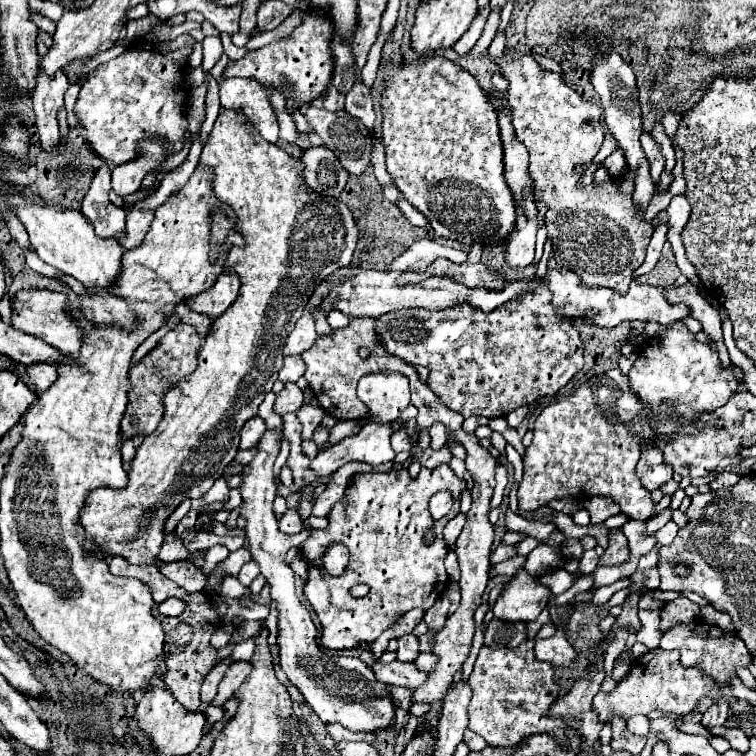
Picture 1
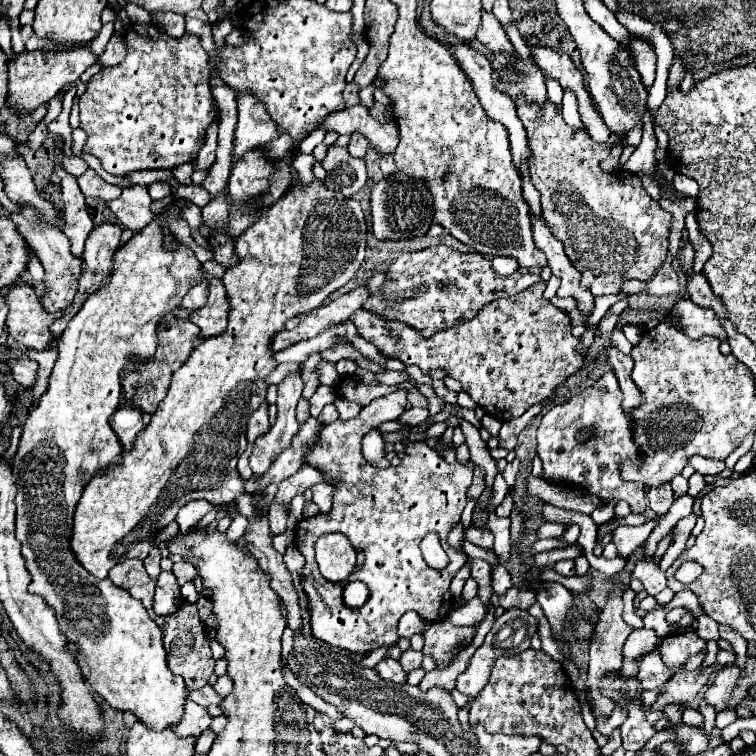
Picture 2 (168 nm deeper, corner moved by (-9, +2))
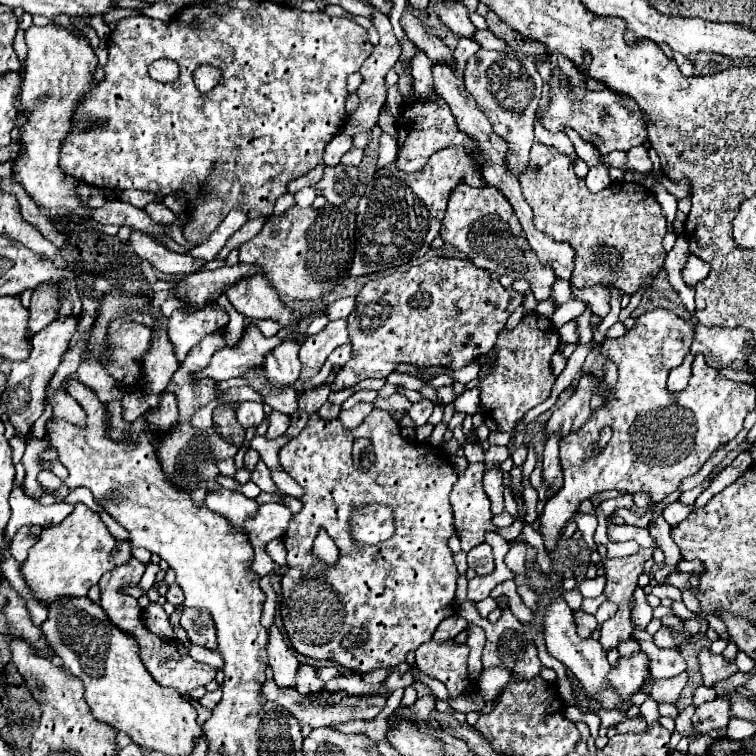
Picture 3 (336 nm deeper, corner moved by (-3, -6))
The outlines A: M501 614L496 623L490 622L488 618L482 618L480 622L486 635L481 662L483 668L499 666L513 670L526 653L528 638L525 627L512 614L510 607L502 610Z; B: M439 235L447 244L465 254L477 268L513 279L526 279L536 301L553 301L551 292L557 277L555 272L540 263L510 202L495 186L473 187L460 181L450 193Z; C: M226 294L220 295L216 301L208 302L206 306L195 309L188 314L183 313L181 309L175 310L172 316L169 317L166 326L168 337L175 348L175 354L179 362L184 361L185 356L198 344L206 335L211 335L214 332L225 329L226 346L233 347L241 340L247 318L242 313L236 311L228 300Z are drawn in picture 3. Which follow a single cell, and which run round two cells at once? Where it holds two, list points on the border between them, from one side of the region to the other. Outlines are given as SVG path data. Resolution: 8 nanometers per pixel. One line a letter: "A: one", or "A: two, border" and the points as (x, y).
A: one
B: one
C: two, border (214, 301), (228, 315), (225, 328)

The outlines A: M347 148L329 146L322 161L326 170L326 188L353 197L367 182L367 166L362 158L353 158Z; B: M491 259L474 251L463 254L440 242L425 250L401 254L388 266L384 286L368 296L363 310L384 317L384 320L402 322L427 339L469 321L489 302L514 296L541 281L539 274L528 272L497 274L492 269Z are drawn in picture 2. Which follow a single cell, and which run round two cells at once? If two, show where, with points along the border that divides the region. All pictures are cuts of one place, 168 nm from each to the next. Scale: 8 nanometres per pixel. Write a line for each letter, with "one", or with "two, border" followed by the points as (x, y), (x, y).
A: one
B: one

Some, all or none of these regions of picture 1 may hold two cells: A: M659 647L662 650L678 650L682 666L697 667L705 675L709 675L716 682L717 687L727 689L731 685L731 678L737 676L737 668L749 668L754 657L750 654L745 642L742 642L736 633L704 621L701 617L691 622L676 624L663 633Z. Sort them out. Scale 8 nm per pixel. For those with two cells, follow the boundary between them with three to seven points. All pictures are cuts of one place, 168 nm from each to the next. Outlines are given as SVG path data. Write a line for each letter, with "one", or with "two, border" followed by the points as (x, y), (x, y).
A: one

